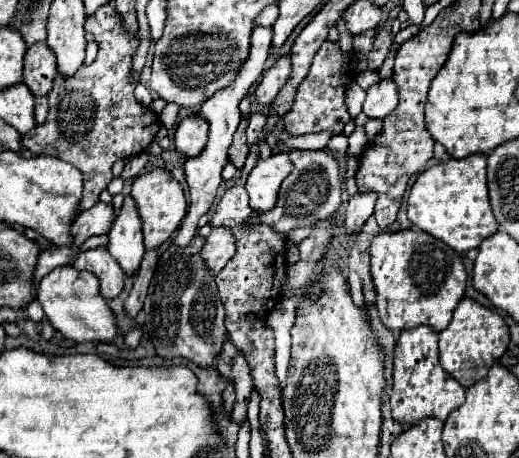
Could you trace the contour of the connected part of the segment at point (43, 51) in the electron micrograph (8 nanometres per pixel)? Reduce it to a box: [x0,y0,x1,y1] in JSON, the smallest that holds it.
[25,42,57,94]

